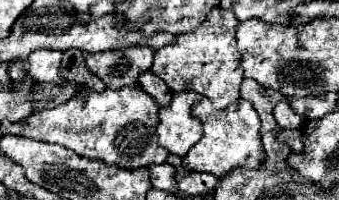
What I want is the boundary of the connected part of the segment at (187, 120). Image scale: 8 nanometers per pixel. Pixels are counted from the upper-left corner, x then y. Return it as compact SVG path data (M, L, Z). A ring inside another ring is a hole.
M177 92L171 104L159 110L157 142L167 152L183 158L199 142L203 124L191 116L191 106L199 102L199 98L195 92Z

